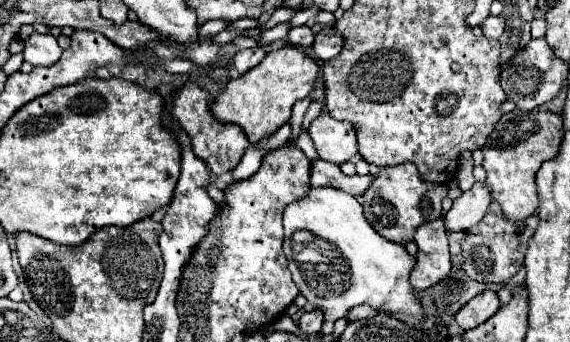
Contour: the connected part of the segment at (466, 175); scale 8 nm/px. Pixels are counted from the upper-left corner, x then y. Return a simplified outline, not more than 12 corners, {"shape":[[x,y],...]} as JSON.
{"shape":[[471,152],[461,154],[455,178],[463,192],[473,186]]}

